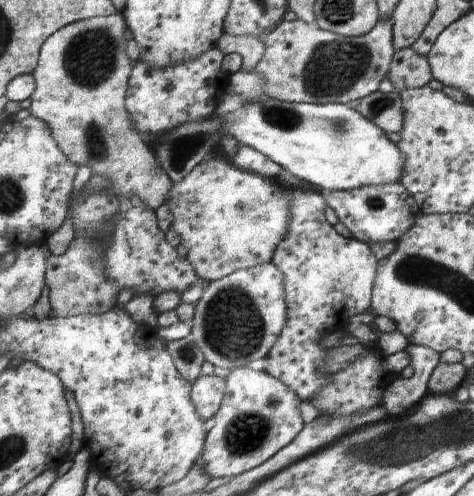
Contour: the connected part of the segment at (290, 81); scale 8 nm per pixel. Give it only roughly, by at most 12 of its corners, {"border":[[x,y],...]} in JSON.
{"border":[[392,19],[362,36],[282,20],[254,67],[263,93],[354,104],[396,53]]}

